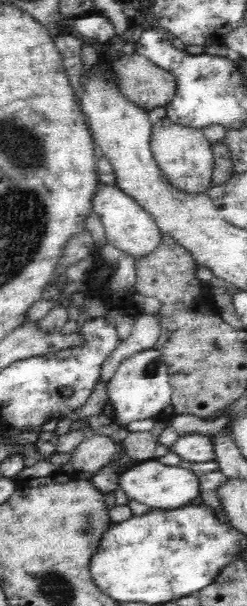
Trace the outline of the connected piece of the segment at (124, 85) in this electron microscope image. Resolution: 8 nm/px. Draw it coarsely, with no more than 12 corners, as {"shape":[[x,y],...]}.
{"shape":[[135,52],[114,59],[124,99],[146,112],[176,92],[172,73]]}

